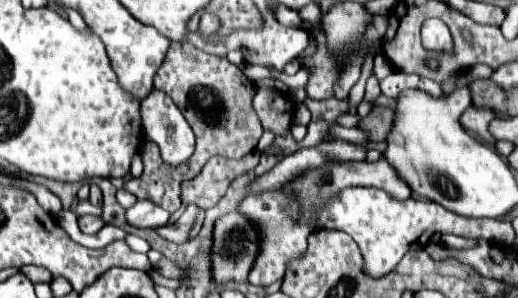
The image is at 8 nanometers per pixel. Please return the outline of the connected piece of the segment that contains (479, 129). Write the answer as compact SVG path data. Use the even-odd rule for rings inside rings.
M469 106L469 108L463 112L463 118L461 118L459 122L461 122L461 126L463 126L467 132L477 132L477 136L479 136L483 142L493 144L495 138L487 132L487 124L489 124L491 118L497 118L497 112L493 112L491 108Z

